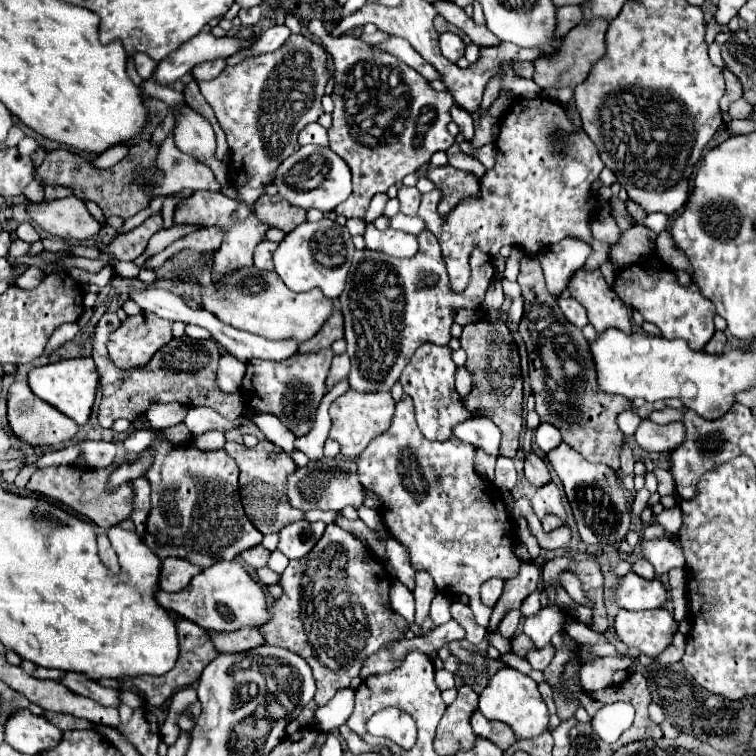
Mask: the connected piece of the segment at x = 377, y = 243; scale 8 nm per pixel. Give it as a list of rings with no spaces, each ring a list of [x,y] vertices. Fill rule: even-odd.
[[[368,224],[364,240],[366,240],[368,250],[378,250],[396,258],[412,258],[418,252],[416,236],[406,234],[406,232],[396,232],[396,230],[380,232],[372,224]]]

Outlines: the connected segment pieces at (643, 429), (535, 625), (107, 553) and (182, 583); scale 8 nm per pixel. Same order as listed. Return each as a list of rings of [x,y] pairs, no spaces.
[[[642,420],[634,438],[638,446],[646,452],[672,452],[684,442],[686,430],[682,422],[670,422],[660,426],[650,420]]]
[[[556,606],[544,608],[538,614],[526,618],[524,622],[524,634],[532,640],[536,648],[546,646],[556,632],[562,632],[562,628],[564,628],[564,614]]]
[[[104,534],[98,536],[98,554],[100,554],[100,560],[116,574],[118,572],[118,558],[110,546],[110,540]]]
[[[166,558],[162,562],[160,588],[164,592],[180,592],[200,572],[202,572],[200,566],[194,566],[194,564],[186,562],[186,560],[182,560],[182,558]]]

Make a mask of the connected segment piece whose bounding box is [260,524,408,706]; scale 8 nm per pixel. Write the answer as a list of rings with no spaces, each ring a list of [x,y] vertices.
[[[336,524],[326,526],[318,544],[304,558],[290,560],[280,576],[280,586],[284,594],[270,606],[272,620],[260,626],[260,630],[266,634],[268,644],[286,648],[308,662],[316,682],[314,702],[318,706],[326,706],[338,690],[350,686],[350,680],[358,676],[366,656],[374,654],[390,640],[404,638],[404,630],[408,630],[406,620],[390,606],[390,580],[384,568],[368,556],[364,544],[356,536]]]

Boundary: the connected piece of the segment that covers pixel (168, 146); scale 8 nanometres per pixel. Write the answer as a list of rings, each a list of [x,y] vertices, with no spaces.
[[[172,134],[160,146],[156,156],[156,168],[162,172],[162,178],[154,180],[154,188],[150,192],[152,198],[156,196],[172,196],[184,188],[190,190],[210,190],[218,192],[220,184],[214,178],[208,166],[198,164],[188,154],[182,154],[172,140]]]

